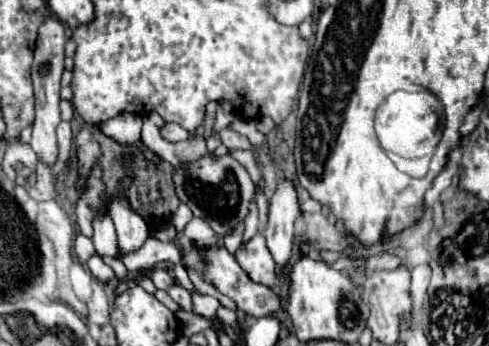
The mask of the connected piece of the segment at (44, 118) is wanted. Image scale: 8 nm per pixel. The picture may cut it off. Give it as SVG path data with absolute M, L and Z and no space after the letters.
M46 18L38 28L34 62L32 62L32 82L34 82L34 96L36 96L36 120L32 130L30 146L38 154L40 160L46 164L54 164L58 158L58 144L56 144L56 126L60 124L60 78L64 72L64 26L58 18Z

